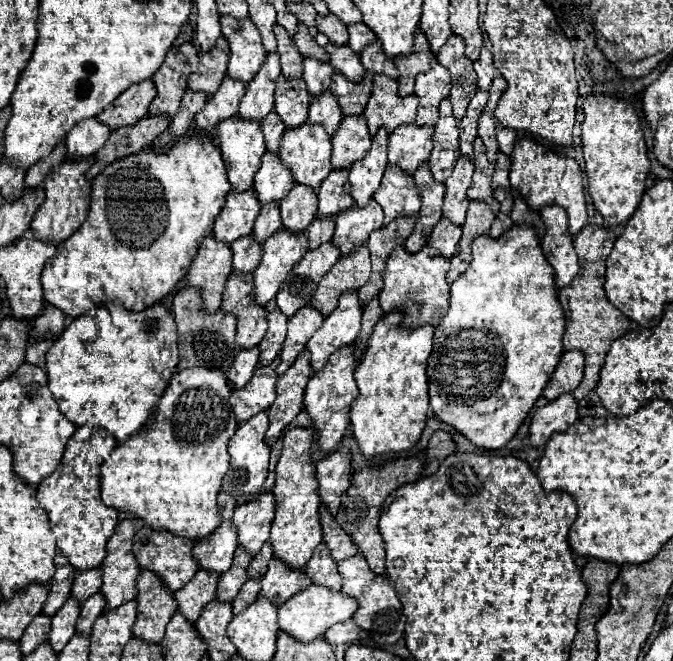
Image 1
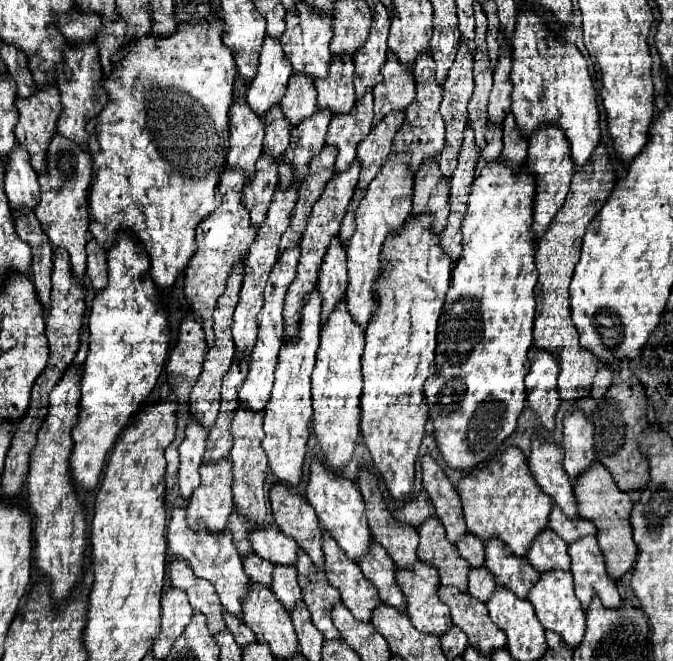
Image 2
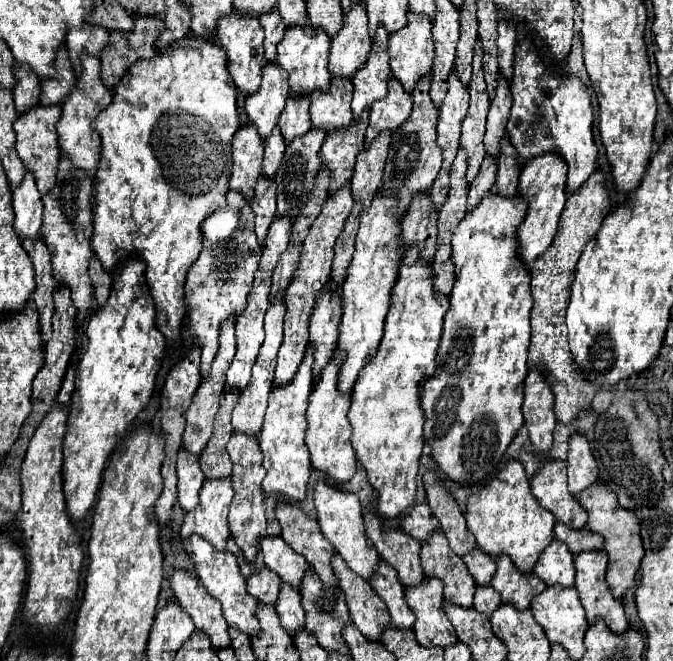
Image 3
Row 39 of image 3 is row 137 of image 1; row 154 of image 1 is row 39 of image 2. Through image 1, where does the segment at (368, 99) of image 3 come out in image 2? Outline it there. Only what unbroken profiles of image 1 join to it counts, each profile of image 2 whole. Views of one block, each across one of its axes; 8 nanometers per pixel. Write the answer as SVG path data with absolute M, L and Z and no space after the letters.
M374 2L372 6L372 26L370 34L362 48L358 48L358 54L354 54L354 86L356 86L356 98L362 98L368 88L376 86L382 76L380 68L386 62L388 52L388 28L390 28L390 12L382 6L382 2Z

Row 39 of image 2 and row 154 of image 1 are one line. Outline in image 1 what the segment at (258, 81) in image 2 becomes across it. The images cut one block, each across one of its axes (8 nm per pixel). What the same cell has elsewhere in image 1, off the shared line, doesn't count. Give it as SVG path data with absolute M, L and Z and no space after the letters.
M266 152L262 164L254 174L254 192L262 204L280 202L294 188L294 178L282 166L278 154Z

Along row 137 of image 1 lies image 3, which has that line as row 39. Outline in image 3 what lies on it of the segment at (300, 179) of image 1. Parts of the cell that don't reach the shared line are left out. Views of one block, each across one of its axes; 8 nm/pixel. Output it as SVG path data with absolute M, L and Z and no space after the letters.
M296 26L286 30L282 42L278 44L276 64L290 74L290 94L294 98L308 96L316 90L326 92L330 88L328 50L330 50L330 38L322 30L314 30L312 26Z

